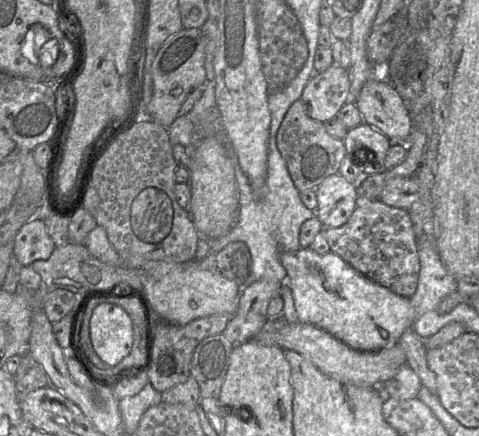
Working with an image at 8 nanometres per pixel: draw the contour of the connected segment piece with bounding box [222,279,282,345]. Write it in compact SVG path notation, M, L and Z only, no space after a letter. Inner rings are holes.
M262 279L249 285L239 297L236 313L228 321L222 335L233 345L254 339L268 322L270 300L280 295L282 283Z

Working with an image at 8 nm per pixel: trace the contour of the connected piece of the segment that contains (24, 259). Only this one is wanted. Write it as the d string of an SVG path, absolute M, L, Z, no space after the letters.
M41 218L26 222L14 237L13 255L22 266L46 260L55 248Z

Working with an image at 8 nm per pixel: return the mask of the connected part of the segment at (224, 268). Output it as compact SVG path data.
M231 242L216 253L218 272L237 285L245 282L252 273L252 258L247 245Z

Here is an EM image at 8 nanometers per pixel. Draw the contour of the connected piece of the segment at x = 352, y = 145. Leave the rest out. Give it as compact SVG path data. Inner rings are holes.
M364 121L348 129L343 139L346 154L363 172L363 176L381 173L387 169L384 160L391 146L390 139Z

